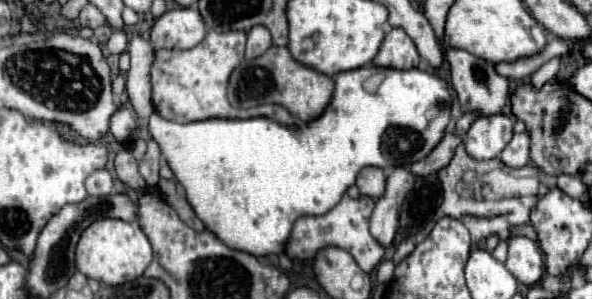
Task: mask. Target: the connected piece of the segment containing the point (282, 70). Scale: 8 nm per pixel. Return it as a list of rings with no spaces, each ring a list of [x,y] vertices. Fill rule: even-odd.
[[[271,46],[263,56],[253,60],[243,60],[229,80],[229,102],[237,108],[251,108],[259,104],[279,104],[287,108],[301,122],[311,122],[323,114],[333,94],[333,78],[315,72],[299,62],[295,62],[289,54],[289,48]]]

